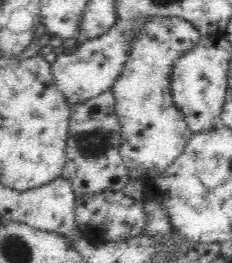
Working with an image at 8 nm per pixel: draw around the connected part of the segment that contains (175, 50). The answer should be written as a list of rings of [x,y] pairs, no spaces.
[[[156,16],[146,20],[130,42],[129,58],[112,92],[115,113],[121,124],[119,153],[134,180],[144,180],[144,174],[161,175],[182,154],[194,134],[182,111],[174,104],[170,79],[176,59],[195,49],[200,37],[196,27],[183,18]]]

